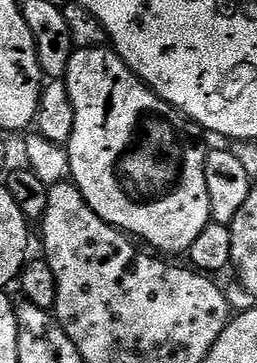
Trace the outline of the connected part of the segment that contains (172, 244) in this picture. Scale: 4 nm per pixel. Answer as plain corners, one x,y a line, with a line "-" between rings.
106,46
81,47
74,51
69,57
69,69
65,76
65,82
69,89
69,97
73,101
75,120
73,121
73,137
65,145
65,150
71,162
71,179
79,192
85,197
89,206
100,215
107,223
136,240
144,239
151,247
164,251
167,255
179,255
190,252
193,241
197,241
201,229
212,222
211,206
209,205
209,189
205,189
205,161
207,160
208,148
203,147
204,136
196,124
188,121
175,108
170,107
160,95
156,95
151,88
146,87
143,82
128,67
125,61
114,50

